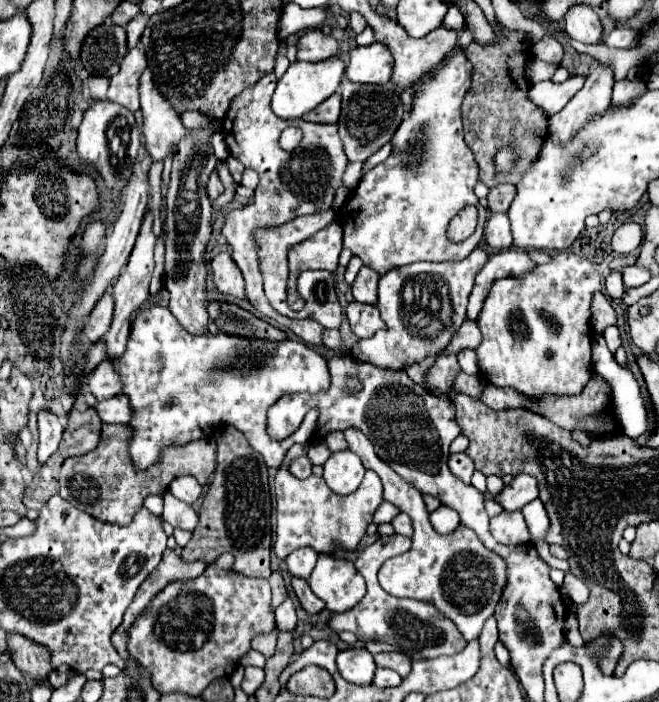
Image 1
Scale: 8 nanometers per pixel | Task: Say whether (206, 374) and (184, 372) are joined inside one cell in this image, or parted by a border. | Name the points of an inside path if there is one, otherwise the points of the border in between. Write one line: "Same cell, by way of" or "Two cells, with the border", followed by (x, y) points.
Same cell, by way of (195, 373)

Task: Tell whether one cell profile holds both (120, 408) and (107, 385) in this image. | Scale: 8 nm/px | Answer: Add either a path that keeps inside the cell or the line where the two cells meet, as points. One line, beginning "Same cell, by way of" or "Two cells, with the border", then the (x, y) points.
Two cells, with the border (98, 401), (109, 400), (109, 398), (113, 398), (113, 396), (118, 396), (119, 394), (124, 393)

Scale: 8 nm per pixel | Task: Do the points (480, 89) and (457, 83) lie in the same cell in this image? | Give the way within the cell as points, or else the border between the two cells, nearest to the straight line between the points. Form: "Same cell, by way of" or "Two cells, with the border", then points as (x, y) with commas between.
Two cells, with the border (463, 126), (462, 103), (467, 92), (469, 92), (473, 77), (473, 65), (466, 55), (466, 50)

